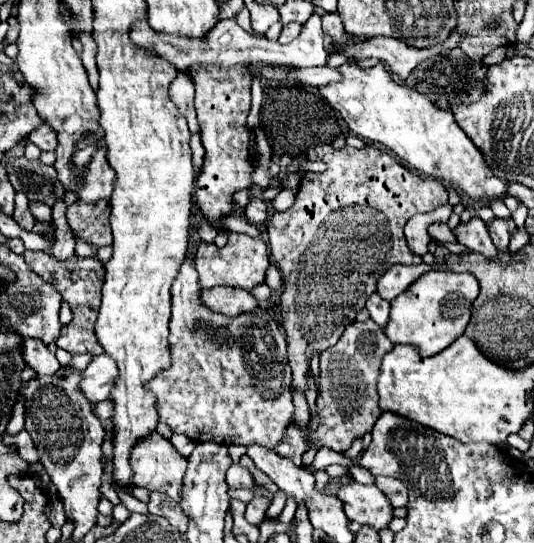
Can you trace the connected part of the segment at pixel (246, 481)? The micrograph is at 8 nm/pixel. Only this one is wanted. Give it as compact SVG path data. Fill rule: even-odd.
M232 465L228 469L228 475L226 475L226 483L230 489L238 489L238 487L256 487L256 481L254 481L254 475L242 467L242 465Z

